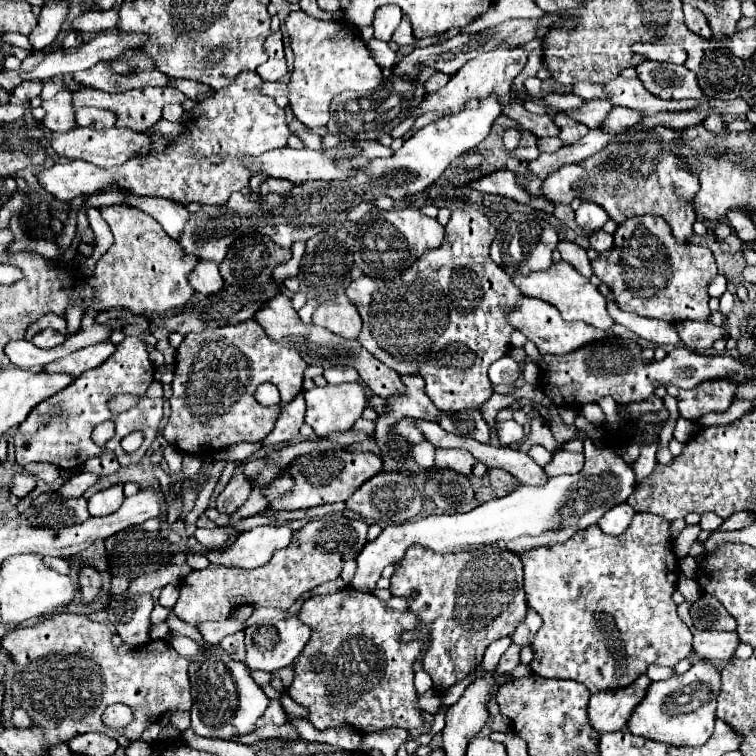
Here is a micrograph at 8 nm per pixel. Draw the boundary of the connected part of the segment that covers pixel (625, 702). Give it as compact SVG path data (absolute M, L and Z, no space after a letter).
M641 674L641 678L637 678L637 682L633 682L625 690L591 694L587 704L587 718L593 730L597 730L599 734L625 730L633 710L645 698L645 690L649 690L649 686L649 676Z

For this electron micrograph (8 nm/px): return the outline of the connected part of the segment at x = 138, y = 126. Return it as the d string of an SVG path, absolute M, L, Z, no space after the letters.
M93 88L73 92L73 104L77 108L79 106L95 106L95 108L113 110L117 114L115 126L131 128L135 132L149 130L161 118L161 110L163 110L165 104L175 104L175 102L181 104L183 100L185 100L185 94L181 94L177 88L141 88L141 90L125 92L125 94L105 94L101 90L93 90Z

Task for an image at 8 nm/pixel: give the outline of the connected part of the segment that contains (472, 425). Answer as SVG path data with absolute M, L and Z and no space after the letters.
M461 410L449 418L441 418L441 428L459 436L469 436L479 442L489 442L489 426L483 420L481 410Z

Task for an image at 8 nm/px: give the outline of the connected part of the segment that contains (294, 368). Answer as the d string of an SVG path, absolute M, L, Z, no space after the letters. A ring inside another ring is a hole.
M257 320L241 322L237 326L223 326L213 330L203 330L199 334L187 334L183 344L177 348L177 366L173 378L171 396L171 416L163 430L165 440L185 454L209 458L217 450L239 442L261 442L275 426L281 412L281 404L291 402L303 388L303 372L307 362L301 358L299 350L289 342L275 342L265 334ZM271 382L281 392L281 404L261 406L255 400L255 390L259 384Z

